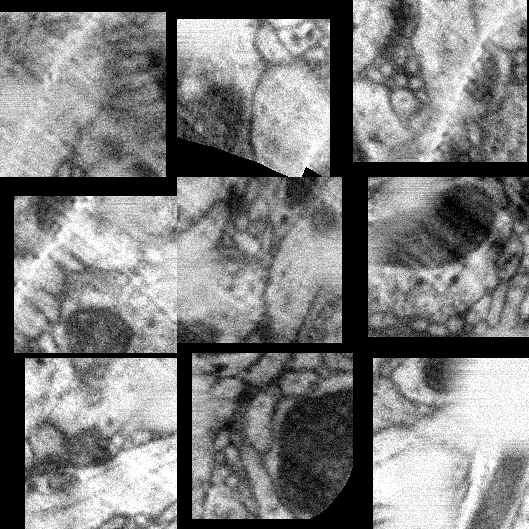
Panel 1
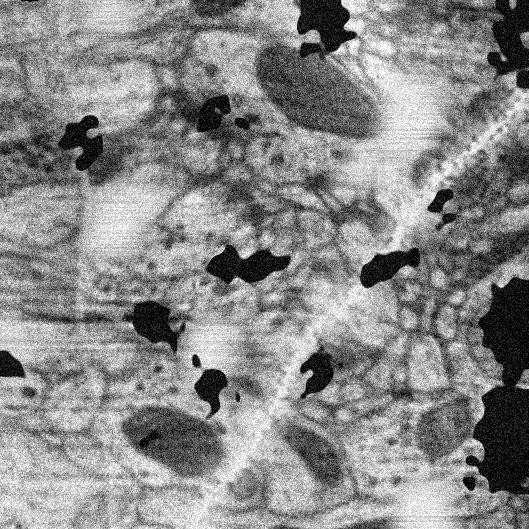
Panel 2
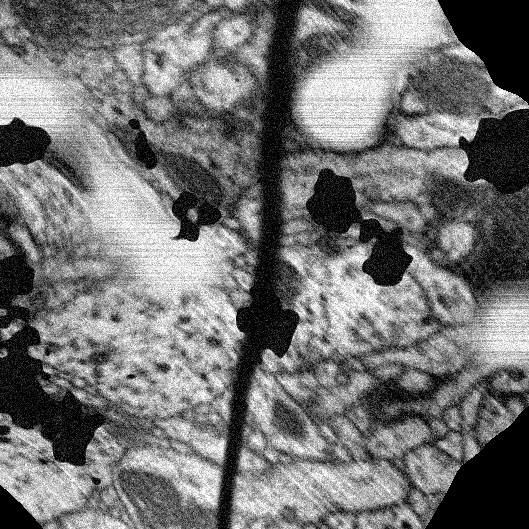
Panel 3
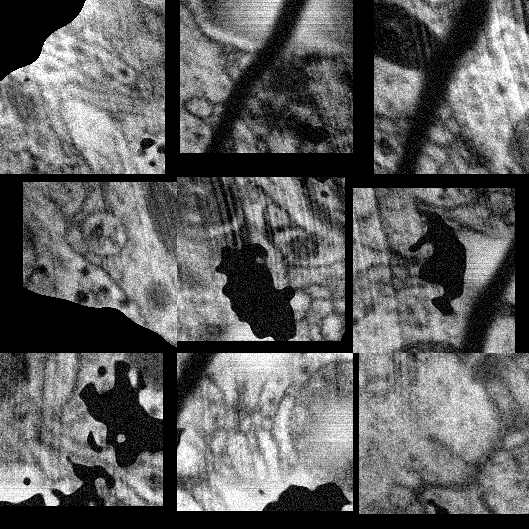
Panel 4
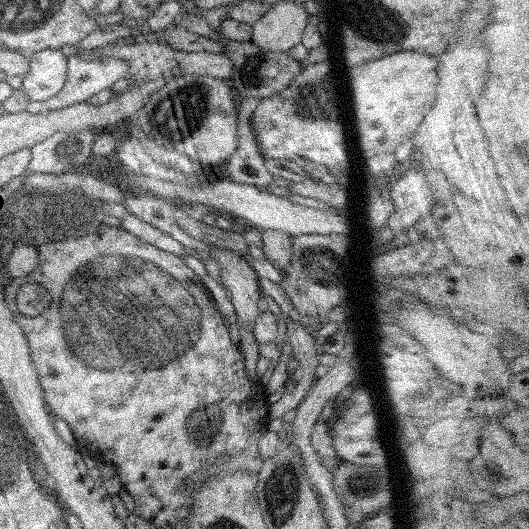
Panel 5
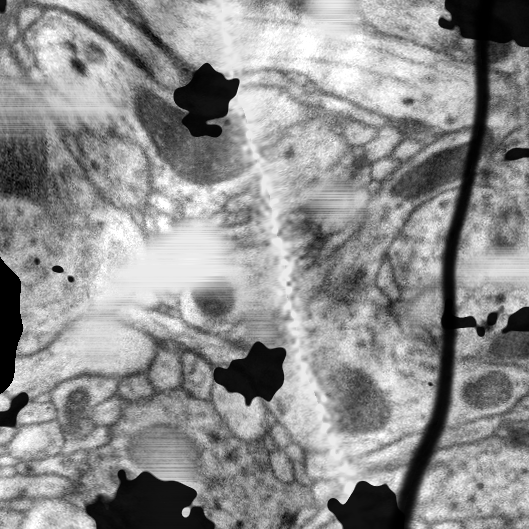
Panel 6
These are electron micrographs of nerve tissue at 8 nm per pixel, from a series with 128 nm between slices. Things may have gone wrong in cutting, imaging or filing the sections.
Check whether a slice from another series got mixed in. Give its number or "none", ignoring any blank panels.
3

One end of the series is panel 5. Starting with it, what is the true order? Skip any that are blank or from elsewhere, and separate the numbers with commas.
5, 4, 2, 6, 1

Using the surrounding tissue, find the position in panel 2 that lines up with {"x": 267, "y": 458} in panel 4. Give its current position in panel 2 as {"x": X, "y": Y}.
{"x": 468, "y": 280}

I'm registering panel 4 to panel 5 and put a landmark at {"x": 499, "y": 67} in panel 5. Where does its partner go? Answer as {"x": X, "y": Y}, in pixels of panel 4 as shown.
{"x": 436, "y": 432}

